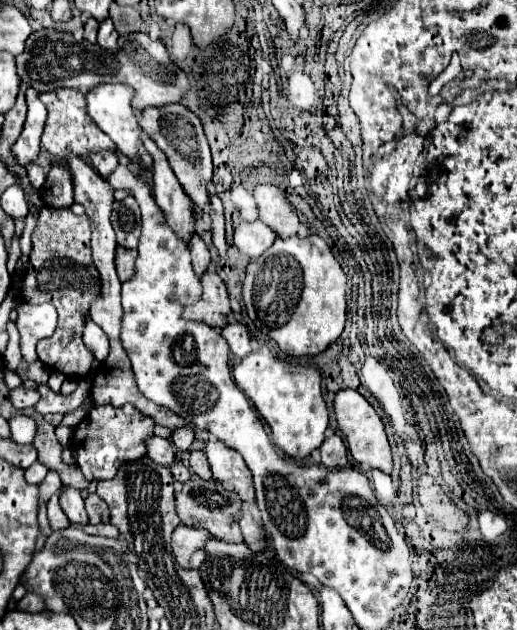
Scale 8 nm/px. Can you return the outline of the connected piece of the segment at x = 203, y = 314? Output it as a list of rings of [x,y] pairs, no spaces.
[[[208,269],[202,275],[202,287],[204,287],[204,291],[202,291],[198,303],[188,307],[184,317],[208,323],[212,327],[224,327],[226,317],[230,313],[230,303],[228,303],[228,293],[226,293],[224,281],[220,279],[220,275],[216,271]]]

